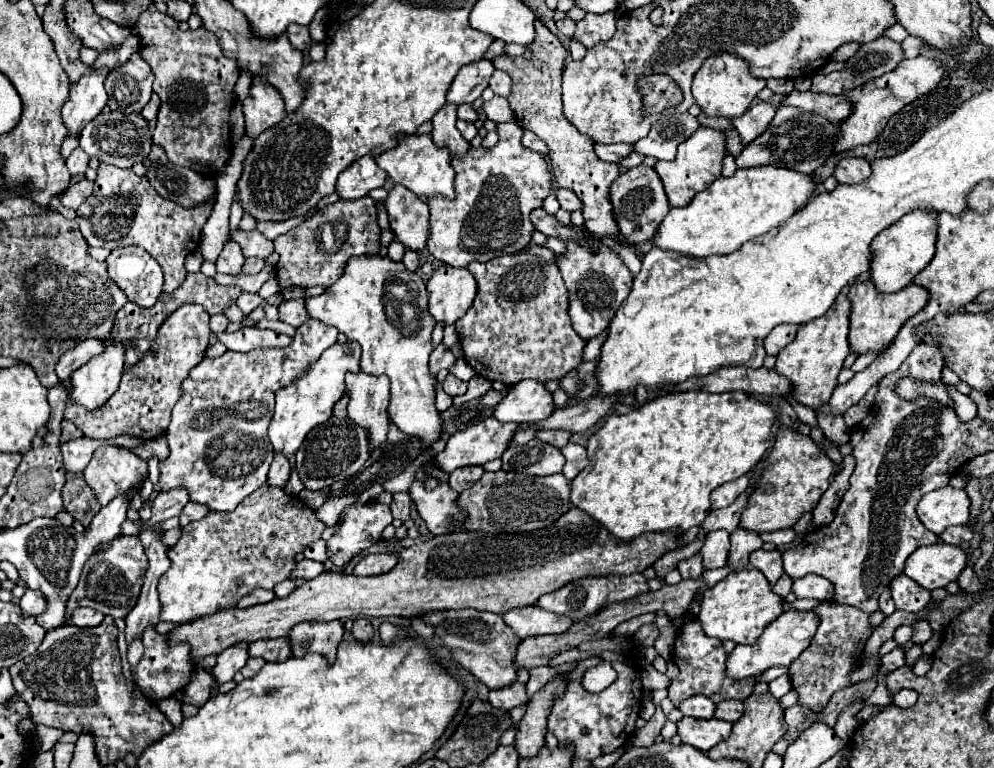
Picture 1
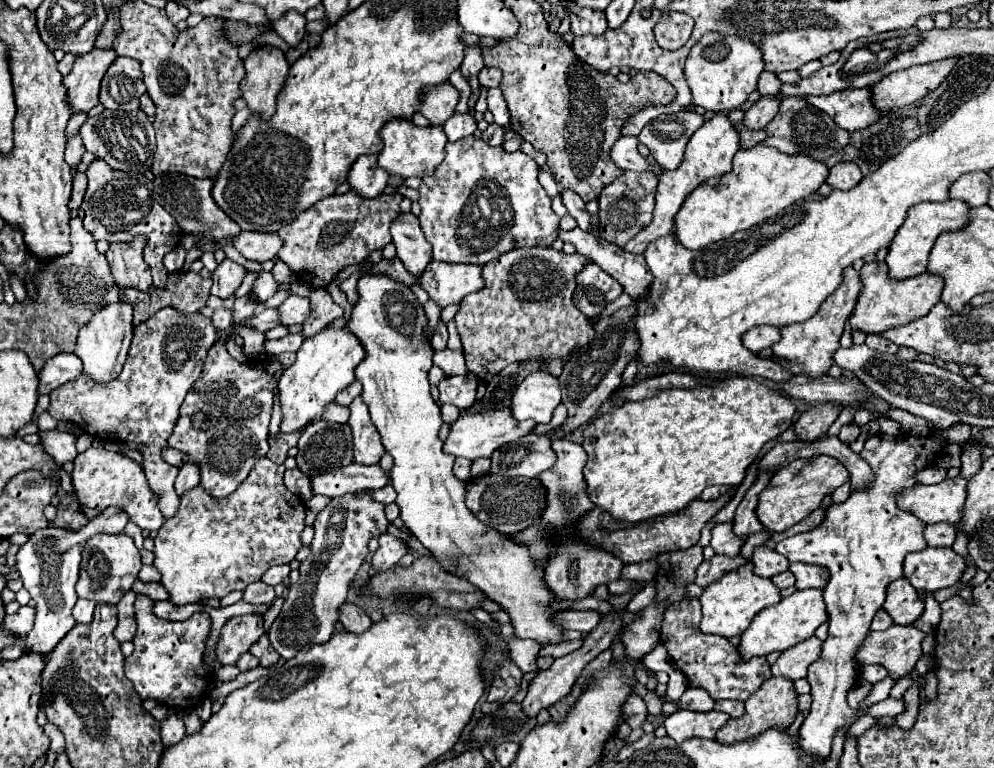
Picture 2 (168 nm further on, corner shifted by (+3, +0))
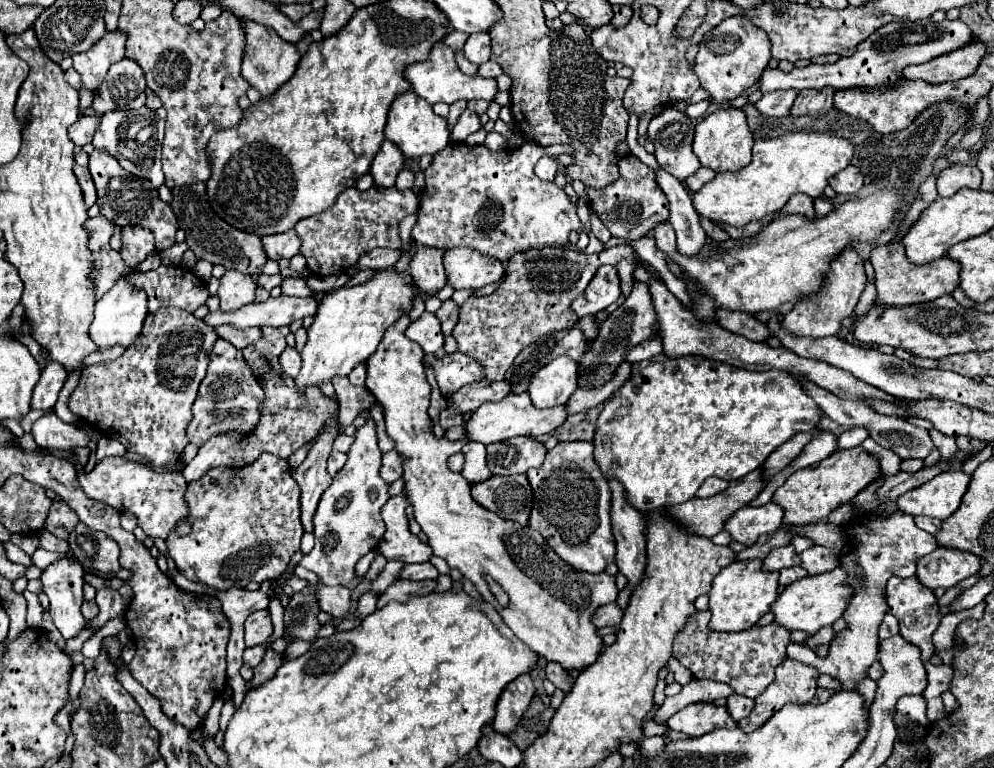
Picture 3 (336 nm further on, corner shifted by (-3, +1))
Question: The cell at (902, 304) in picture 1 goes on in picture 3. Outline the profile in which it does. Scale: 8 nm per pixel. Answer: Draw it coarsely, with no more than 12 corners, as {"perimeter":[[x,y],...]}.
{"perimeter":[[901,241],[869,257],[877,303],[933,301],[959,285],[949,257],[915,265]]}

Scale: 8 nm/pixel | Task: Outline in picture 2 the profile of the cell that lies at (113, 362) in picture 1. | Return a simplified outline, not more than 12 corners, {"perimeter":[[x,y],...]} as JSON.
{"perimeter":[[109,304],[81,328],[75,354],[95,382],[119,376],[133,308]]}

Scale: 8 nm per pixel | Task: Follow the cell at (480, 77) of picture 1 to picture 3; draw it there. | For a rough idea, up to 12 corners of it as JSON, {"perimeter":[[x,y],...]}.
{"perimeter":[[487,33],[469,35],[463,51],[475,65],[489,61]]}

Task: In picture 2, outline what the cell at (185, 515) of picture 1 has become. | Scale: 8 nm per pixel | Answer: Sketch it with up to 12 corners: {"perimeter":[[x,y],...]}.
{"perimeter":[[167,306],[135,328],[115,380],[51,392],[55,420],[145,444],[165,518],[179,468],[161,448],[217,330]]}

